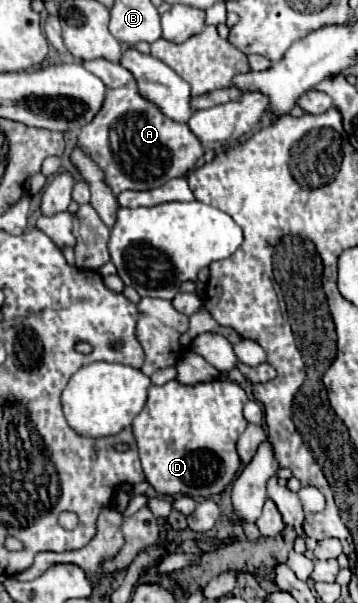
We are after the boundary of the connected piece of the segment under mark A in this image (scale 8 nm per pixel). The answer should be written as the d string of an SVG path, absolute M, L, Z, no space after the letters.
M135 80L107 92L101 112L81 128L77 146L103 170L105 182L115 196L125 190L159 188L167 180L185 176L205 154L203 144L191 134L189 126L173 122L143 98Z

